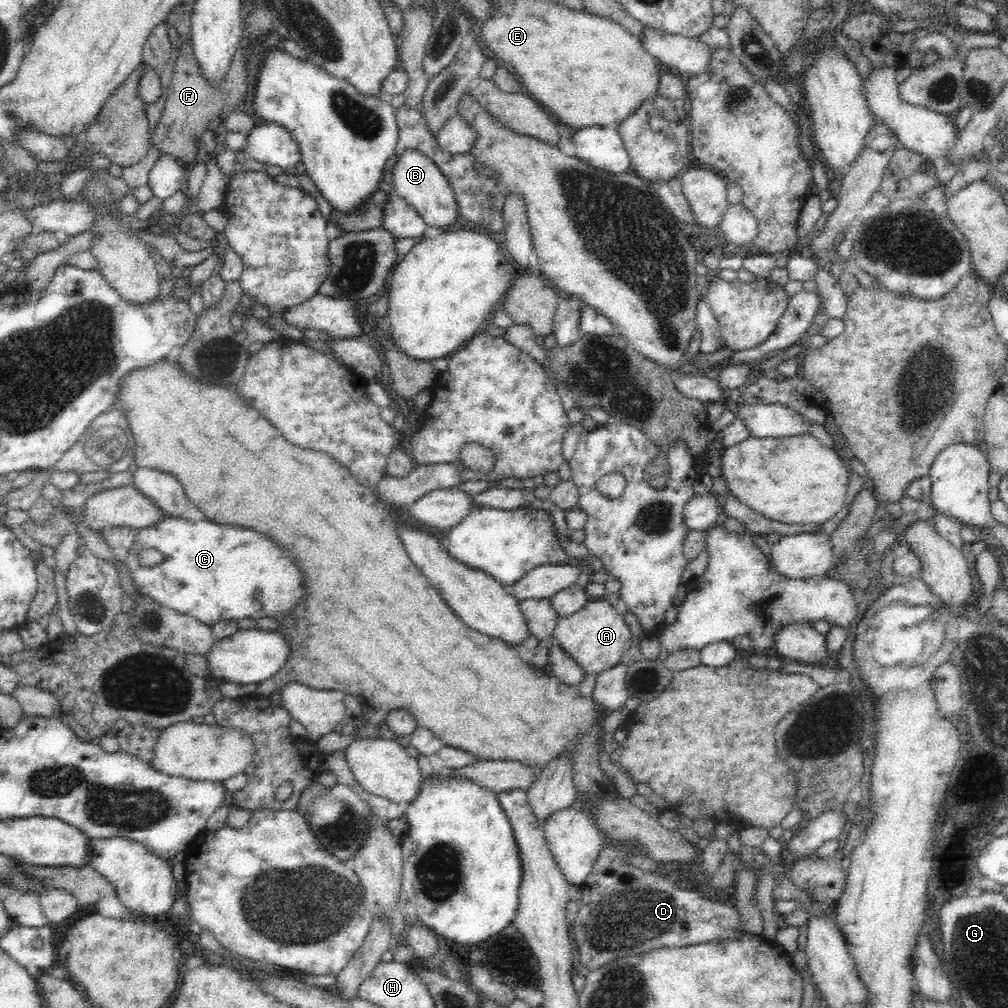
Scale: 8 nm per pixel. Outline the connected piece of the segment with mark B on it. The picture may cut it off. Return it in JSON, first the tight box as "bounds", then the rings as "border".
{"bounds":[392,148,458,231],"border":[[[406,148],[395,152],[396,160],[392,166],[392,184],[395,193],[403,198],[415,211],[418,211],[426,226],[440,228],[442,231],[452,228],[458,220],[458,209],[454,191],[446,180],[444,173],[422,151]]]}

